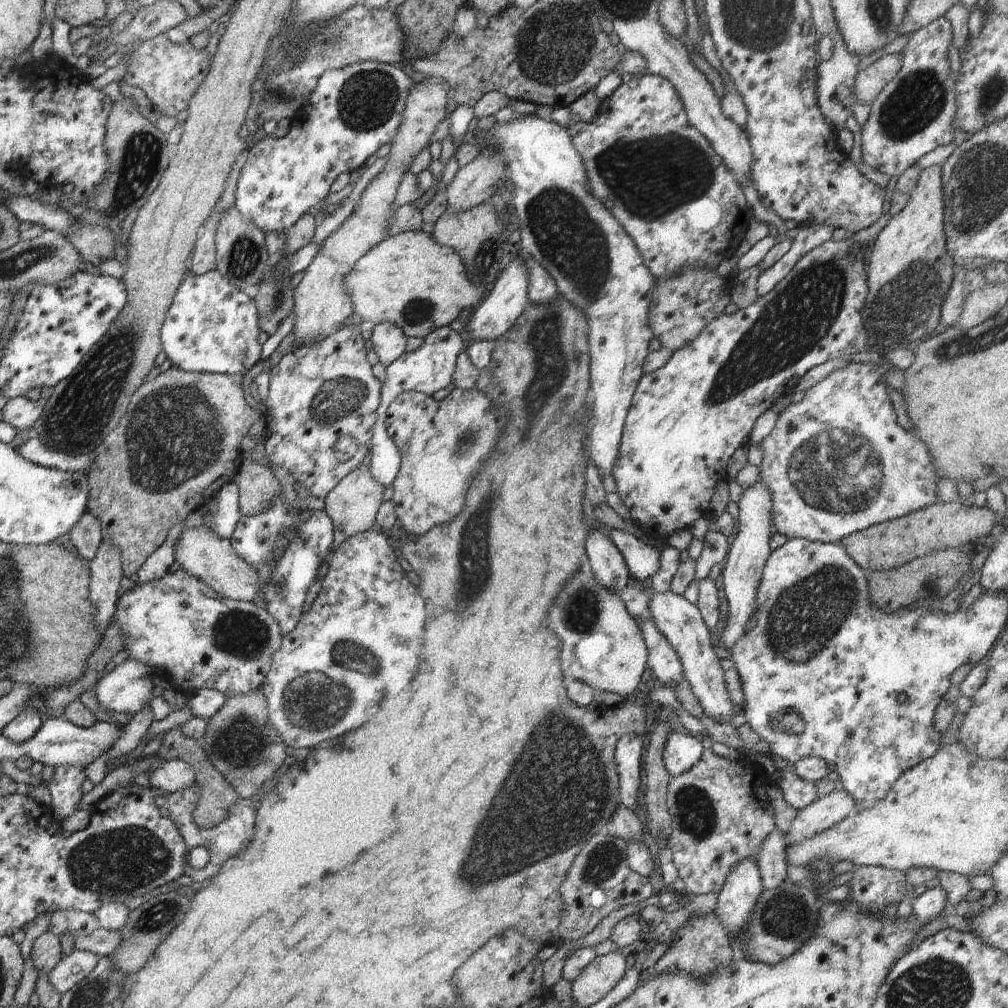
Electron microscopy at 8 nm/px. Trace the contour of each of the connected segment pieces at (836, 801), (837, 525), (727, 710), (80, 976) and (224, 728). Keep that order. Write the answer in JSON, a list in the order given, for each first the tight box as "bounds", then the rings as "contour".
[{"bounds":[784,790,858,846],"contour":[[[845,790],[832,791],[797,811],[784,835],[787,846],[798,845],[858,812],[854,799]]]},{"bounds":[758,358,940,543],"contour":[[[882,358],[877,366],[848,363],[831,372],[806,389],[800,402],[789,405],[777,417],[774,430],[759,442],[763,459],[758,468],[771,492],[770,516],[774,532],[784,534],[789,539],[836,543],[845,536],[922,510],[940,500],[935,487],[938,474],[932,466],[927,446],[917,434],[900,428],[896,422],[888,395],[890,386],[886,381],[886,372],[892,367],[887,358]]]},{"bounds":[648,591,738,723],"contour":[[[653,591],[648,608],[658,632],[666,637],[676,651],[684,669],[685,679],[690,683],[694,696],[700,701],[705,714],[718,722],[728,723],[730,718],[736,715],[738,708],[726,690],[725,671],[719,663],[722,653],[717,650],[715,639],[710,637],[710,630],[703,621],[698,607],[672,591]]]},{"bounds":[46,949,99,994],"contour":[[[75,949],[46,974],[49,981],[60,994],[74,988],[80,980],[84,980],[96,968],[99,957],[90,951]]]},{"bounds":[200,691,288,800],"contour":[[[258,691],[227,697],[222,708],[207,720],[205,735],[201,738],[200,745],[208,760],[234,788],[240,800],[255,798],[286,758],[288,746],[271,725],[267,707],[266,697]]]}]

